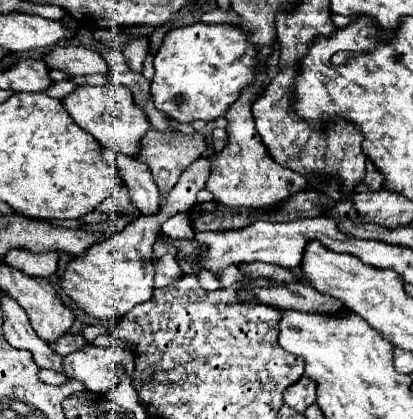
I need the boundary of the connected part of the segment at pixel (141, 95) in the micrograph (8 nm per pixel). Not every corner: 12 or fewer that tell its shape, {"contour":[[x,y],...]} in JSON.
{"contour":[[135,72],[115,74],[111,82],[127,86],[137,104],[151,104],[149,80]]}

